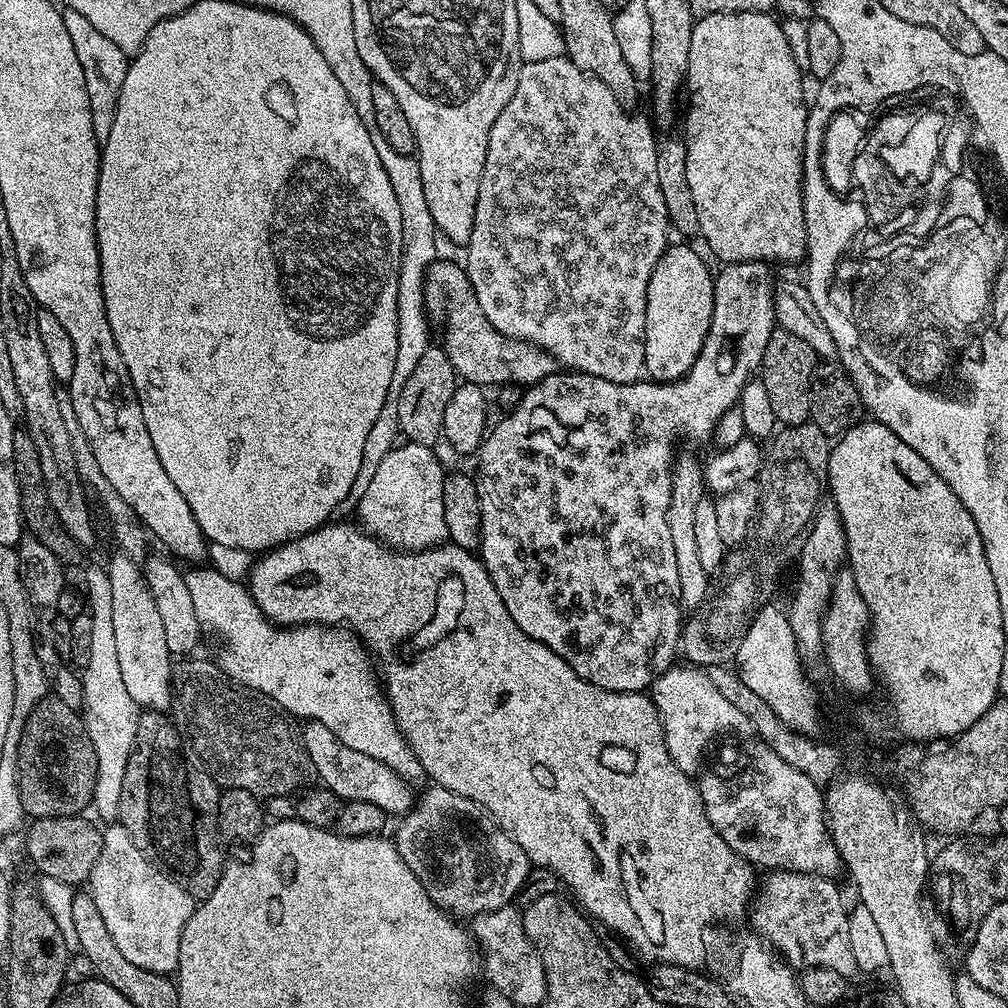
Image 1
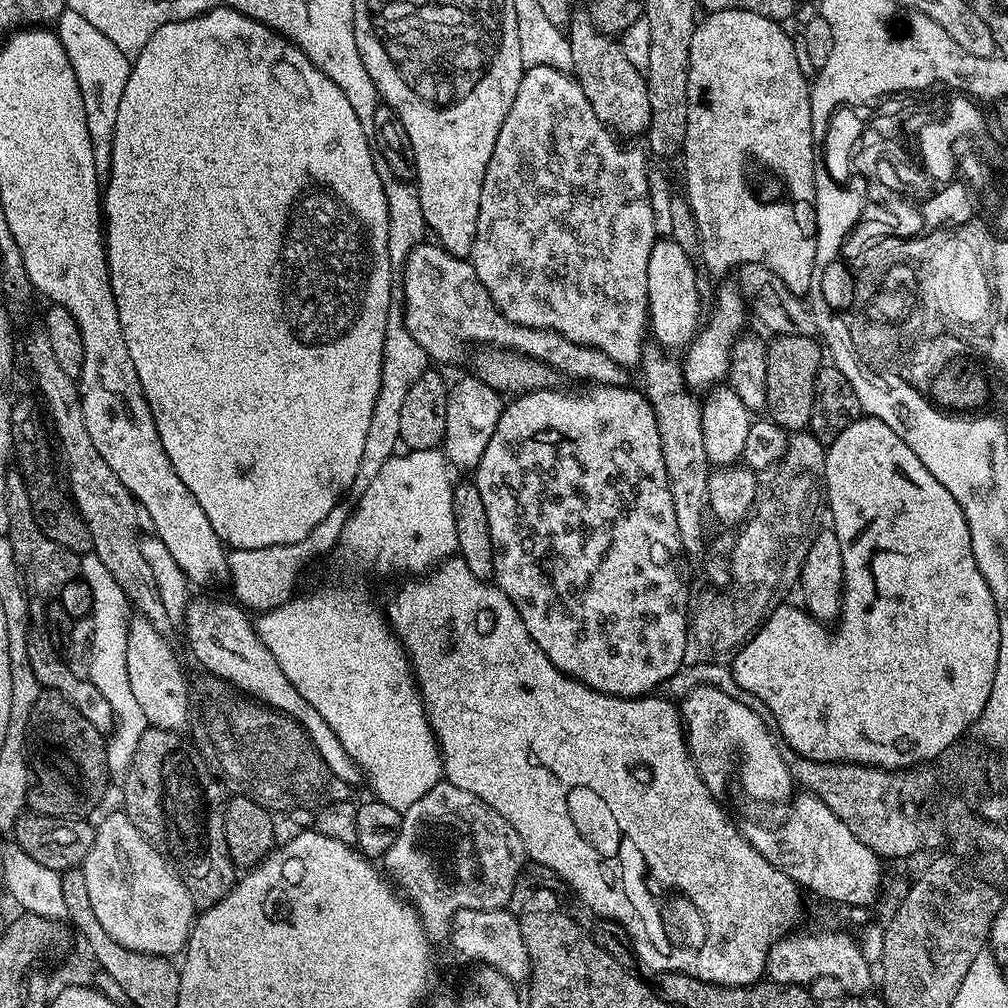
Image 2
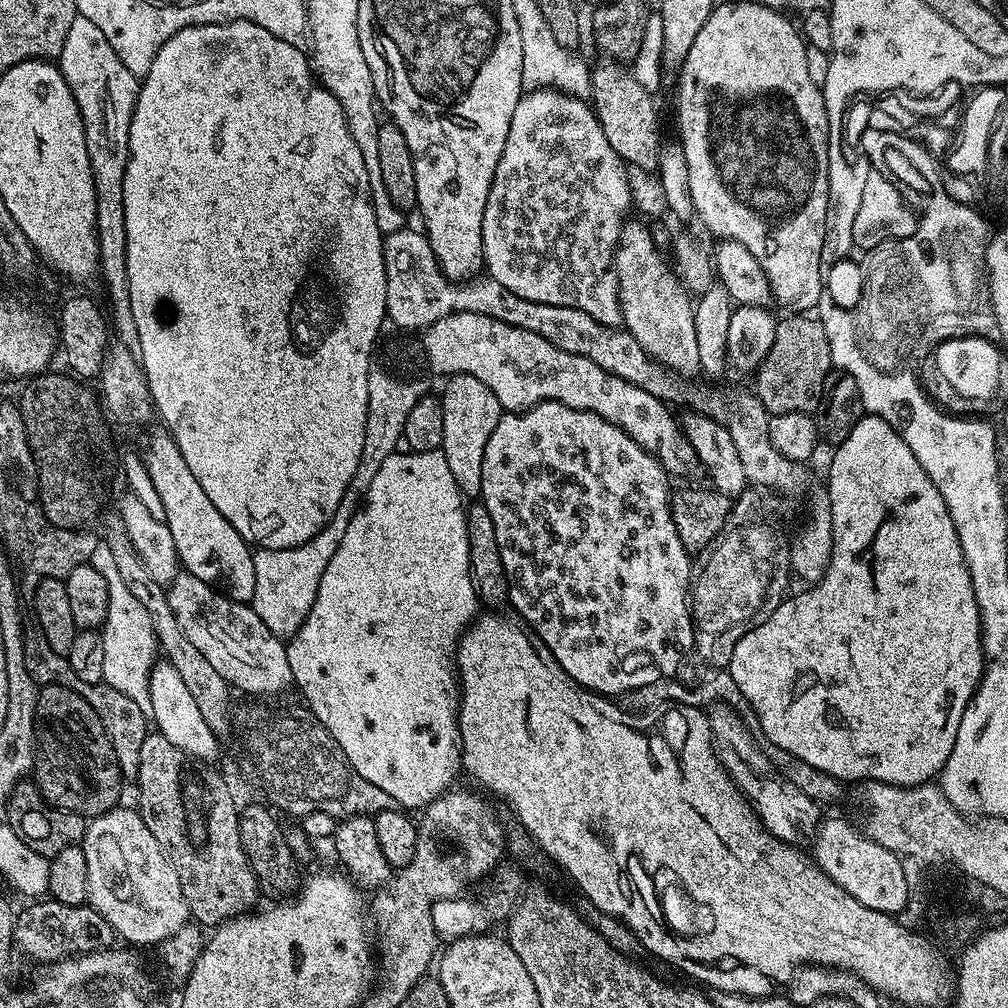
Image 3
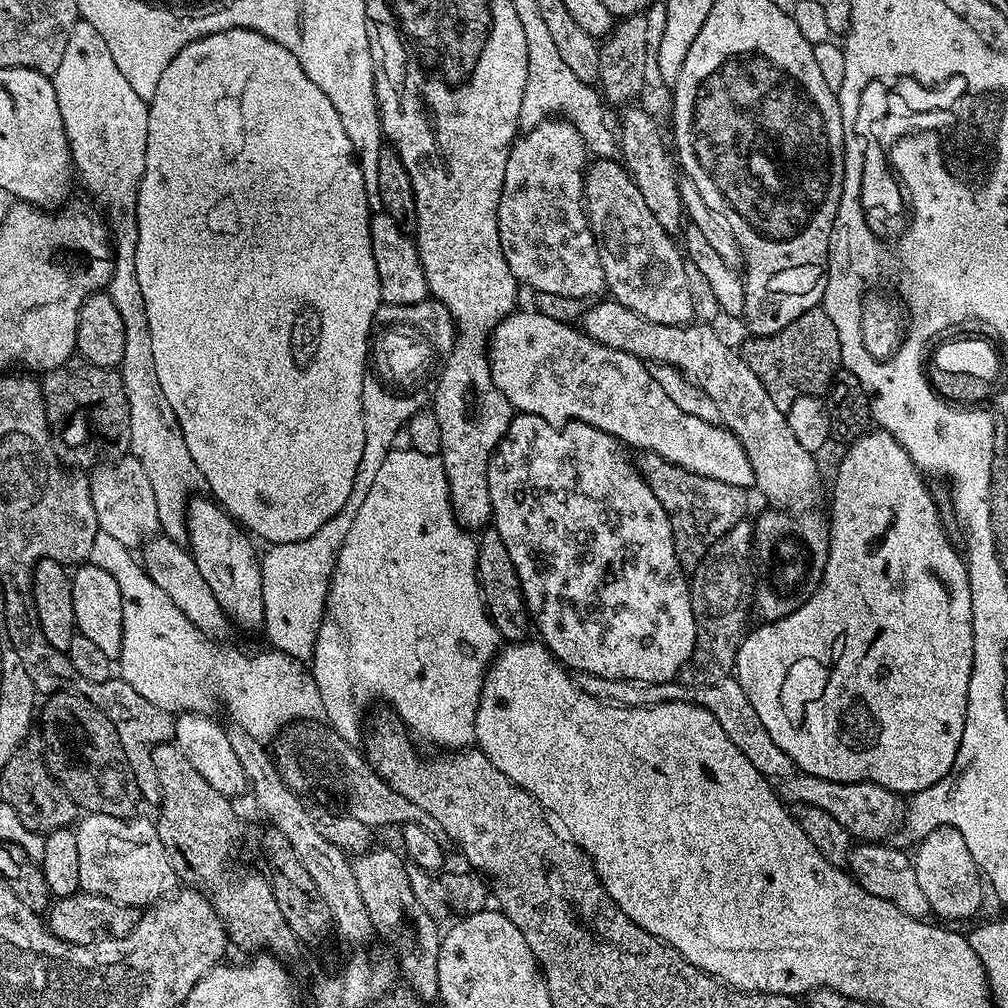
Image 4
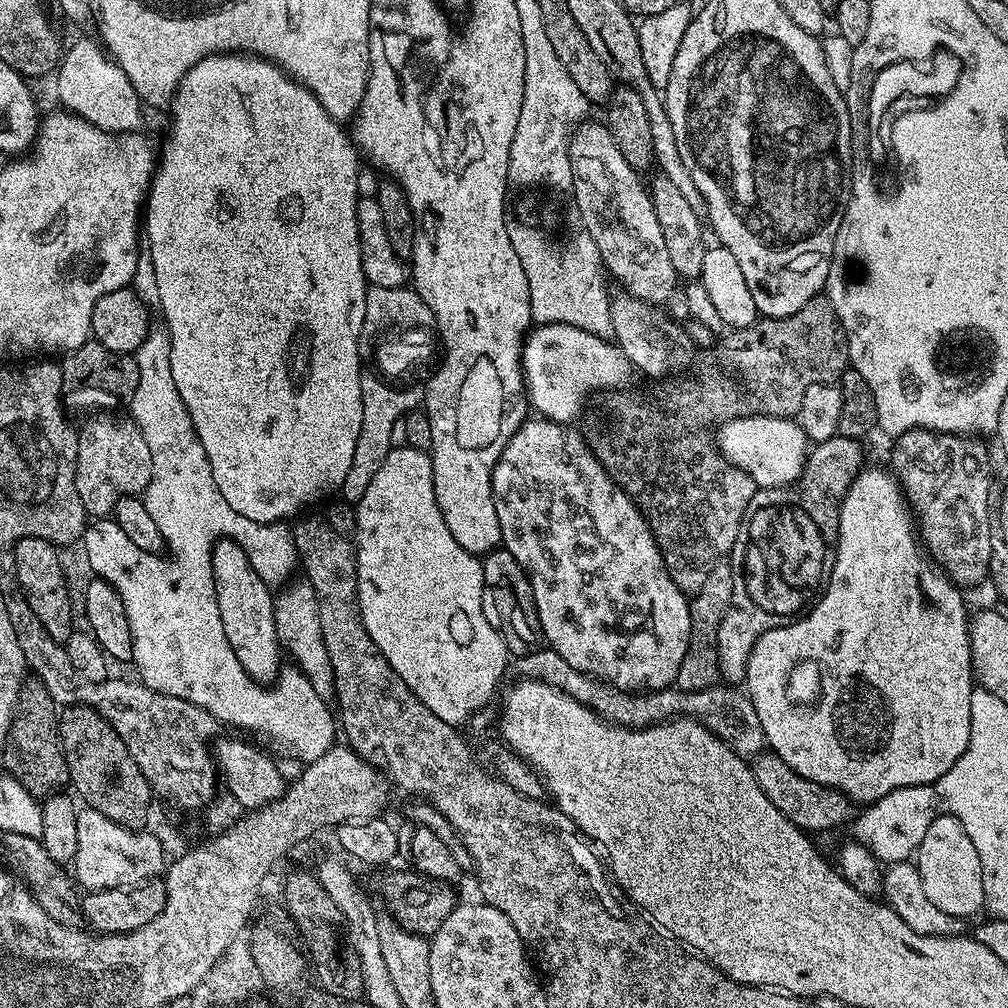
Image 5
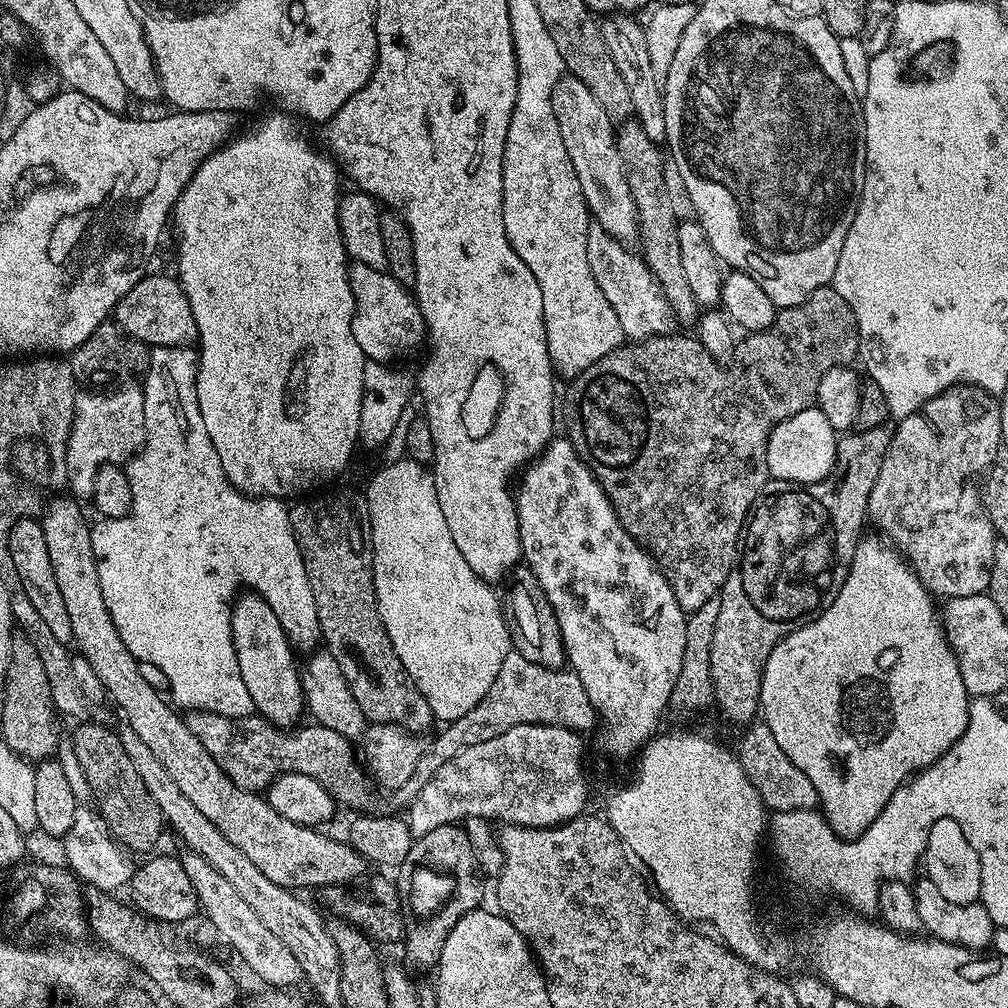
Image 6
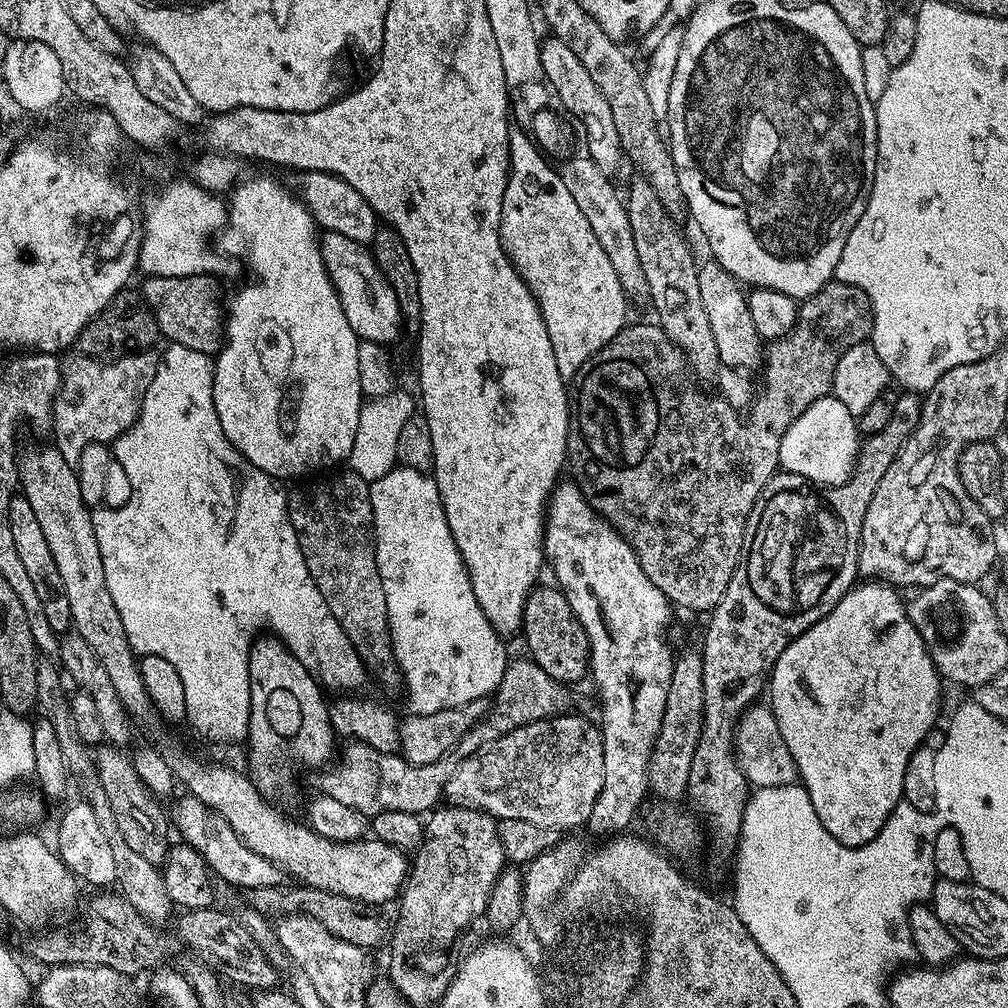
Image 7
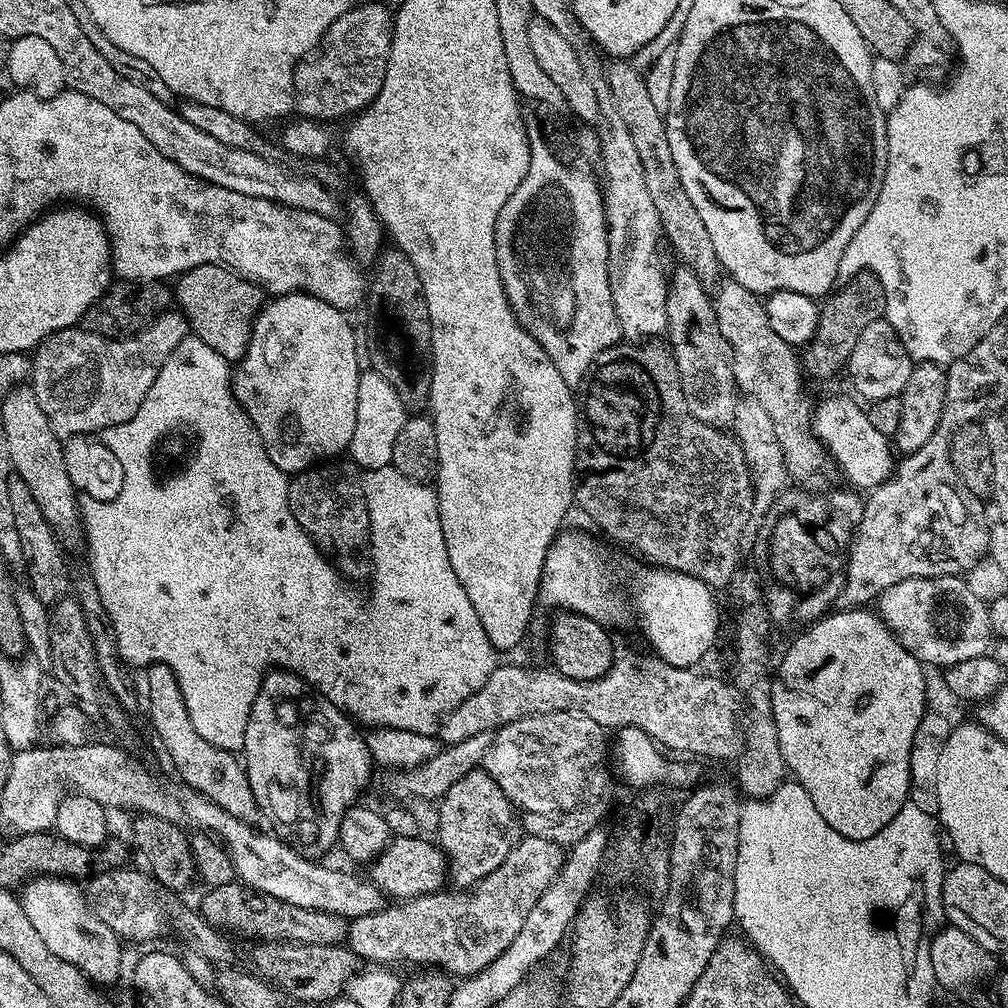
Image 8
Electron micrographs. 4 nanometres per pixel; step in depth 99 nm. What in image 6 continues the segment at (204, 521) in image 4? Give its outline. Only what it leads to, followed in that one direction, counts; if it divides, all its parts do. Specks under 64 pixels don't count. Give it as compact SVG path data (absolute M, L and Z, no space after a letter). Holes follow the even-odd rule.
M255 594L244 595L248 596L237 595L232 606L232 641L242 682L246 682L246 690L250 690L253 709L269 724L285 730L295 729L301 723L300 715L305 715L306 707L303 688L300 685L300 668L298 661L292 657L293 645L289 644L288 636L282 630L282 622L278 622L278 614L270 610L268 603Z

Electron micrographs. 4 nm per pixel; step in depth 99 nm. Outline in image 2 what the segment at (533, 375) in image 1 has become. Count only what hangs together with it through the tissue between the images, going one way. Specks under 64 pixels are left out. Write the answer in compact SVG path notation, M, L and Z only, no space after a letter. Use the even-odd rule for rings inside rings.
M421 242L417 244L412 253L404 259L402 271L404 271L404 277L402 277L402 283L404 285L404 325L408 330L410 330L410 334L414 334L414 342L418 342L418 346L422 346L422 350L426 350L429 361L436 363L437 360L440 364L456 364L464 356L464 347L466 347L467 344L473 340L476 344L488 344L484 346L491 346L496 350L511 350L513 353L521 356L526 356L534 360L540 360L543 364L548 364L551 368L555 368L557 373L564 374L564 372L566 372L570 376L577 376L580 380L593 380L591 383L596 386L624 386L629 383L628 376L624 373L627 371L625 371L621 365L615 364L609 356L602 354L602 350L598 350L597 348L589 348L587 344L575 344L573 340L567 340L567 338L565 338L562 334L558 334L549 328L531 328L530 326L515 324L514 322L510 322L506 319L506 317L496 309L496 303L494 303L490 298L490 294L486 290L486 286L482 286L482 282L474 270L471 259L450 254L447 250L445 250L445 248L441 248L440 245L435 242Z

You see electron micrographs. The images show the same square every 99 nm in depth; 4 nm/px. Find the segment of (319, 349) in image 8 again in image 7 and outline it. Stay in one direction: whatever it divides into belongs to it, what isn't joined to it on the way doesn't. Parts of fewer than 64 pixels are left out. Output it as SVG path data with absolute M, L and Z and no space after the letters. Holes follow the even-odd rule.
M272 176L243 180L231 189L232 204L230 200L226 223L218 233L219 251L232 258L248 256L248 264L260 280L246 285L233 298L232 305L229 308L227 305L222 347L214 357L212 370L214 410L228 441L251 464L277 481L295 481L348 459L354 434L358 434L362 403L358 382L361 339L350 330L350 322L346 322L346 314L322 262L316 219L299 195Z

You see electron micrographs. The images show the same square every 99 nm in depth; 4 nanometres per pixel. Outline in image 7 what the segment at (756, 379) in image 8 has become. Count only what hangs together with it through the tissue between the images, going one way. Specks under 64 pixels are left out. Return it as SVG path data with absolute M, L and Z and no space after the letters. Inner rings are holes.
M711 258L705 260L705 264L703 261L697 267L698 291L700 291L702 297L702 306L706 310L706 318L710 318L710 330L714 330L714 342L720 351L720 359L729 368L737 370L748 370L744 368L759 369L762 364L762 339L758 330L755 329L745 289L741 287L738 281L721 264L716 263Z

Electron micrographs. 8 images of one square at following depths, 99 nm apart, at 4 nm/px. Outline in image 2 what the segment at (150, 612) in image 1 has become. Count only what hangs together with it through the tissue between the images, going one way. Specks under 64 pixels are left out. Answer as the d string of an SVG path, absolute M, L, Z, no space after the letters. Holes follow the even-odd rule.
M133 615L128 621L124 657L126 672L130 674L130 691L134 693L134 702L142 706L144 720L151 727L180 732L190 724L190 684L187 679L184 681L180 660L168 645L168 639L165 633L154 630L145 616Z

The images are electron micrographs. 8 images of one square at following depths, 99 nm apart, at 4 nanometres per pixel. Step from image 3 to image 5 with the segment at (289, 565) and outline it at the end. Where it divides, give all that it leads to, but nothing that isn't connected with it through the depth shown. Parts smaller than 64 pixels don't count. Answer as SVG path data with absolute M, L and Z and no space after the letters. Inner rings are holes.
M360 376L362 390L362 430L358 430L358 446L354 446L354 462L350 462L350 474L346 474L346 482L340 487L339 495L349 505L360 503L362 494L366 494L366 486L374 479L382 462L391 454L394 441L392 435L397 435L398 425L409 412L419 409L425 392L388 392L384 384L376 384L372 376ZM300 582L300 584L292 584L289 583L287 587L283 589L284 593L277 595L274 600L274 607L272 613L274 614L274 626L276 627L276 633L278 634L278 642L280 643L281 649L288 655L290 654L291 658L289 658L310 680L310 683L314 687L316 693L320 694L325 700L329 699L335 693L335 684L333 682L333 667L330 666L330 656L326 651L326 642L322 638L322 626L320 625L320 619L318 618L318 606L316 605L316 595L314 594L314 590L308 583Z

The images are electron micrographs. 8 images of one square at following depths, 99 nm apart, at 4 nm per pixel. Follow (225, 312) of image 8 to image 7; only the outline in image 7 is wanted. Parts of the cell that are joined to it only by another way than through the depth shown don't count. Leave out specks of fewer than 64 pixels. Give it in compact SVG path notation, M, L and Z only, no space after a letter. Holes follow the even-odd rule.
M208 274L182 278L150 276L143 281L142 287L142 299L154 314L161 337L174 344L190 346L190 350L198 350L209 358L215 357L222 347L225 321L212 280Z

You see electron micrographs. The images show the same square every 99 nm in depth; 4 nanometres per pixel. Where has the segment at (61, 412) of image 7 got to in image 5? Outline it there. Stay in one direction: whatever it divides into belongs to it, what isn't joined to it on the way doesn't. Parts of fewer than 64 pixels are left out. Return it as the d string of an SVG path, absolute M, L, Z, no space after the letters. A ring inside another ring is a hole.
M100 414L97 420L88 420L78 432L78 458L76 459L76 485L78 498L82 498L85 513L92 518L108 518L116 511L116 504L124 496L140 496L148 489L152 477L150 446L142 438L140 427L131 418L111 420L111 415Z

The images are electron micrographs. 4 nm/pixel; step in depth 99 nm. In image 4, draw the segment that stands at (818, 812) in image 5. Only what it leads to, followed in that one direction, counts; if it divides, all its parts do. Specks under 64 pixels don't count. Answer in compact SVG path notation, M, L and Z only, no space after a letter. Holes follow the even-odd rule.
M797 774L779 783L778 794L785 803L816 806L825 810L850 836L868 842L883 839L894 824L899 823L902 812L899 795L877 783L838 783L818 779L817 776Z

